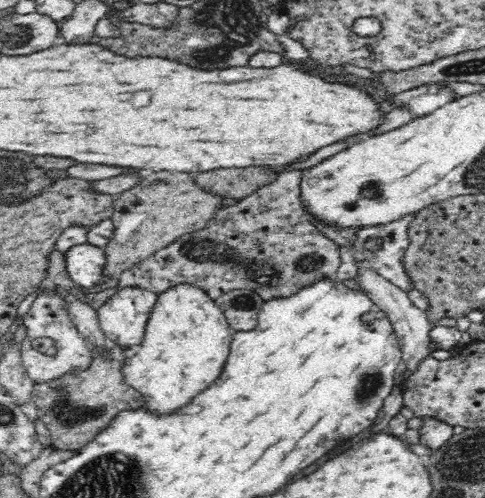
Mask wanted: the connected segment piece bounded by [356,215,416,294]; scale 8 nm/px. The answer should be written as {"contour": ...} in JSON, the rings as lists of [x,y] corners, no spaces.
{"contour":[[[414,215],[406,216],[400,221],[390,222],[390,224],[378,225],[376,228],[366,228],[357,230],[358,242],[356,246],[362,251],[364,259],[368,259],[368,263],[372,266],[372,269],[381,275],[385,280],[392,282],[395,286],[398,286],[404,293],[414,290],[416,285],[414,281],[410,279],[410,275],[406,273],[406,250],[410,245],[410,239],[408,238],[408,226],[410,226],[410,220]]]}

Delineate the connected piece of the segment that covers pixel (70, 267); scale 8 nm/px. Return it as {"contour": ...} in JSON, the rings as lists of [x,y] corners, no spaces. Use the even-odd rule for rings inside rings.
{"contour":[[[89,243],[74,247],[66,261],[66,271],[76,285],[92,288],[110,280],[106,277],[106,252],[104,248]]]}

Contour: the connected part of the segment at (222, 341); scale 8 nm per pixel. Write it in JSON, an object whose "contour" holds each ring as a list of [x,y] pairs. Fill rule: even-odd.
{"contour":[[[176,286],[158,295],[142,342],[122,362],[120,371],[126,385],[142,394],[148,410],[160,416],[178,412],[222,374],[230,354],[232,332],[222,310],[206,293],[192,286]]]}

